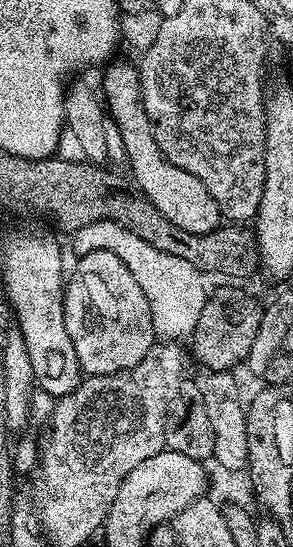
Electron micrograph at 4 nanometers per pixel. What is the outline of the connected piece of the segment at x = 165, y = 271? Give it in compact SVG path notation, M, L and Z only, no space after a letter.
M98 220L81 227L72 233L70 240L76 257L95 252L97 249L109 249L122 259L138 286L144 291L145 298L149 300L150 313L153 314L155 333L158 337L165 340L185 340L190 337L209 295L199 269L183 258L157 250L143 238L138 238L137 234L125 230L123 226L117 226L111 220Z

